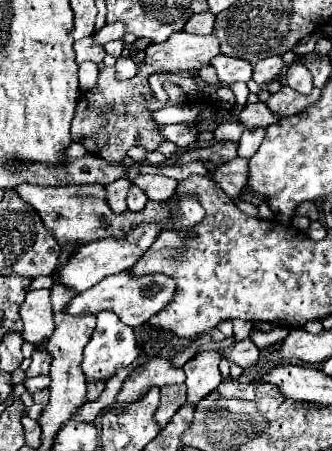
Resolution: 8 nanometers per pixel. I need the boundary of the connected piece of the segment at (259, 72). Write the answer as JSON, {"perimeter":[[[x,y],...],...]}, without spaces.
{"perimeter":[[[281,56],[263,58],[261,62],[257,62],[253,66],[253,80],[257,84],[267,84],[281,72],[281,68],[283,68],[283,58]]]}

